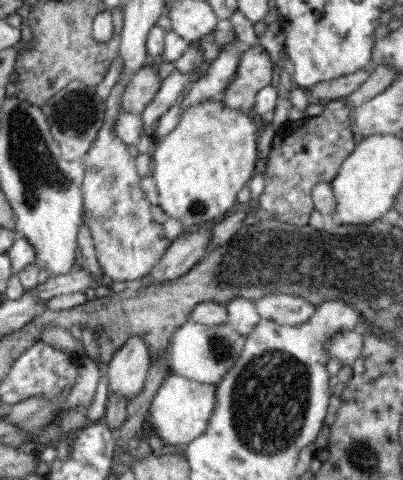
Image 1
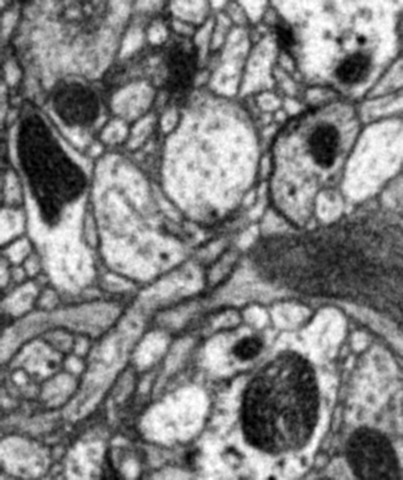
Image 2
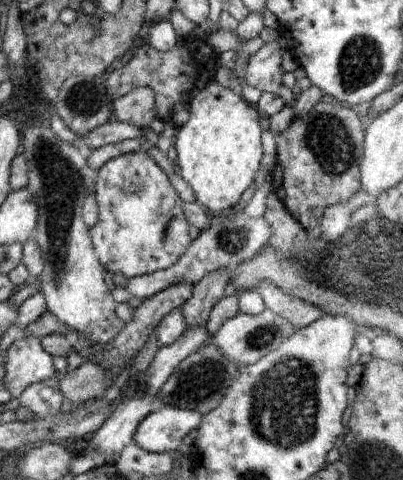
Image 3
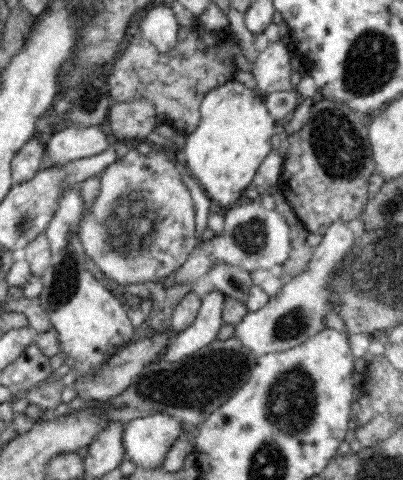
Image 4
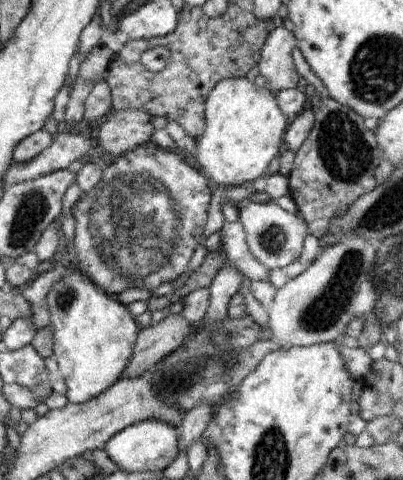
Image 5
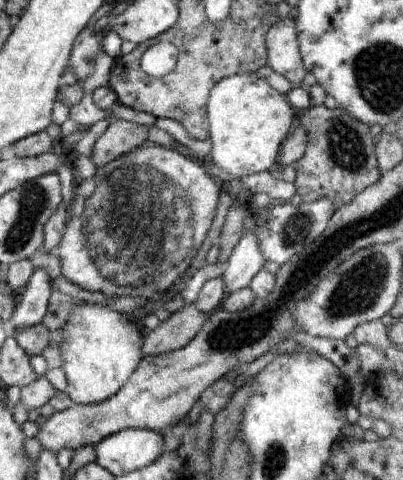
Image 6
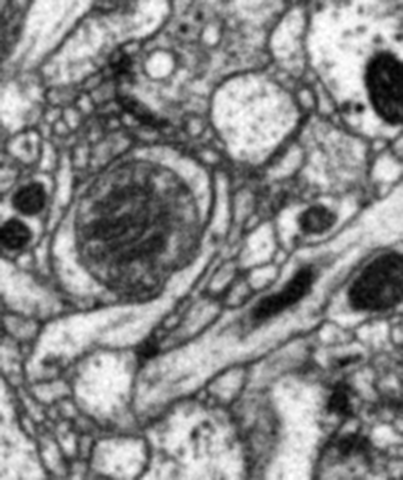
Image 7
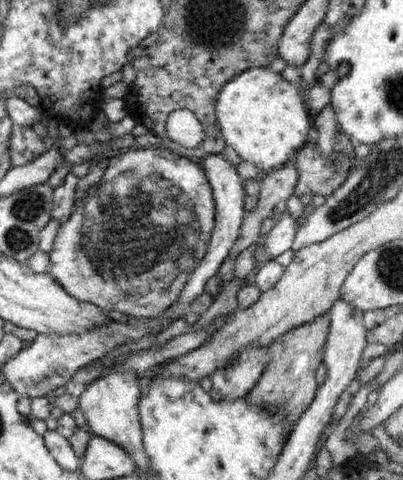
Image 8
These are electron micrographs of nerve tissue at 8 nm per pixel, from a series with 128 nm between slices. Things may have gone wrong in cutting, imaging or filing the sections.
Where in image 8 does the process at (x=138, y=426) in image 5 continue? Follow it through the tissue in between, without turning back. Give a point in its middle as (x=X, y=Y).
(x=102, y=461)

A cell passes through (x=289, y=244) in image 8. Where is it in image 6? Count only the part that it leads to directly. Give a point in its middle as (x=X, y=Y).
(x=247, y=260)

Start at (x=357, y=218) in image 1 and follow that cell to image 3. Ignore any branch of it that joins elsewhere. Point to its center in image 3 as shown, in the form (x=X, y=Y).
(x=394, y=143)

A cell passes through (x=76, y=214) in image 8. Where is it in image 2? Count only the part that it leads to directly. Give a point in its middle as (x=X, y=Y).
(x=133, y=243)

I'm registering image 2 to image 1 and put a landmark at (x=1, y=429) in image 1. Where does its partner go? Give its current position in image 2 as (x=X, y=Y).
(x=1, y=424)

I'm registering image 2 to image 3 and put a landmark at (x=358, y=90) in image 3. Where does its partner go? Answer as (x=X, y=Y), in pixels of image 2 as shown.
(x=360, y=91)

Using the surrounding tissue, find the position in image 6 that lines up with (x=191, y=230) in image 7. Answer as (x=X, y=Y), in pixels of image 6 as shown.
(x=193, y=232)

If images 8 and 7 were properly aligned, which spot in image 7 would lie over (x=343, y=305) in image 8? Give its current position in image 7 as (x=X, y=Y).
(x=345, y=311)

